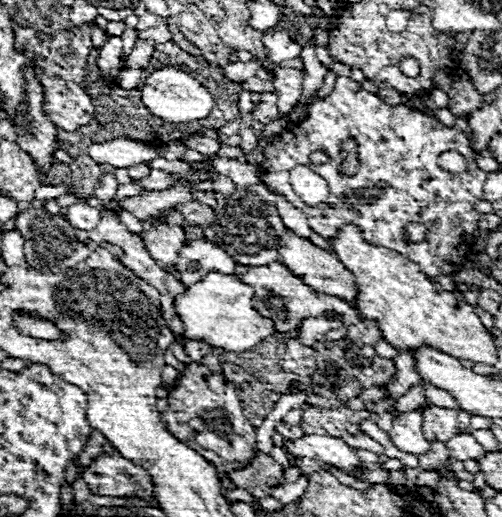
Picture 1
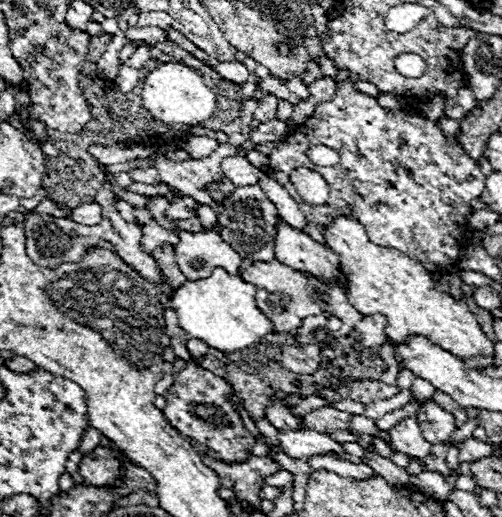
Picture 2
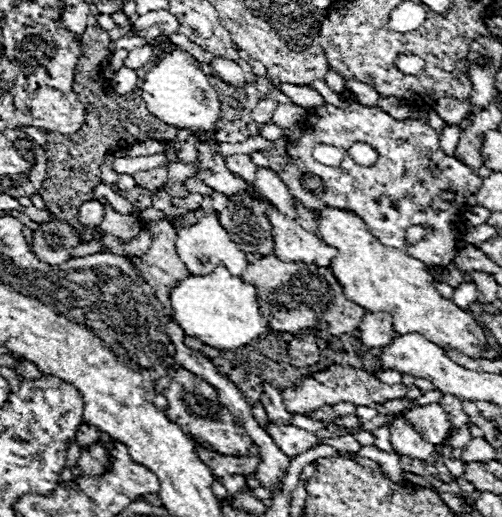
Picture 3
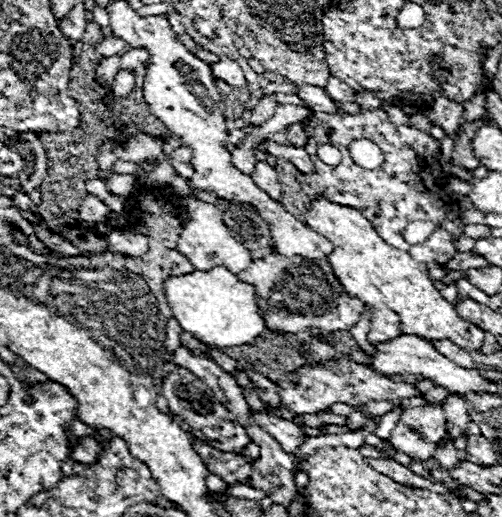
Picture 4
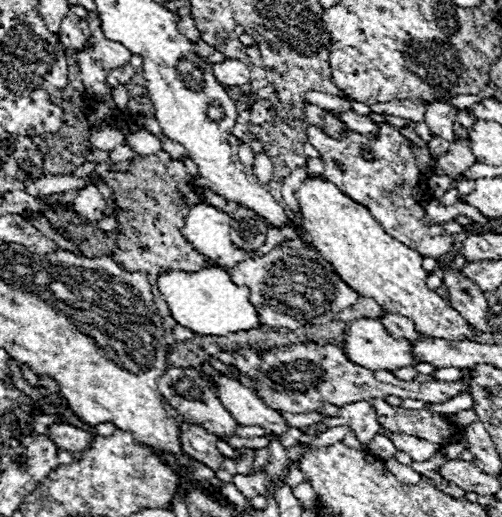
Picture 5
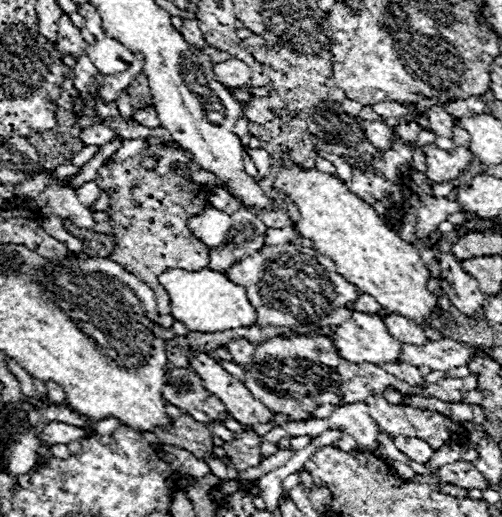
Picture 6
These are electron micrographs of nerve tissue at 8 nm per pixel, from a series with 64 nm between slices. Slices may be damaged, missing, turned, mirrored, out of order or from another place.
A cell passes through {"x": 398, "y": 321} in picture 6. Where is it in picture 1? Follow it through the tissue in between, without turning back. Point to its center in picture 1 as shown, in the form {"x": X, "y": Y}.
{"x": 365, "y": 333}

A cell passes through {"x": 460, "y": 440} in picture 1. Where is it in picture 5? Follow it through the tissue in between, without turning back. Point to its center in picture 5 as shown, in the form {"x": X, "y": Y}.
{"x": 488, "y": 459}

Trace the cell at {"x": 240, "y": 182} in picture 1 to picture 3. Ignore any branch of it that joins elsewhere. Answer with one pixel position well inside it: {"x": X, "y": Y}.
{"x": 241, "y": 165}

